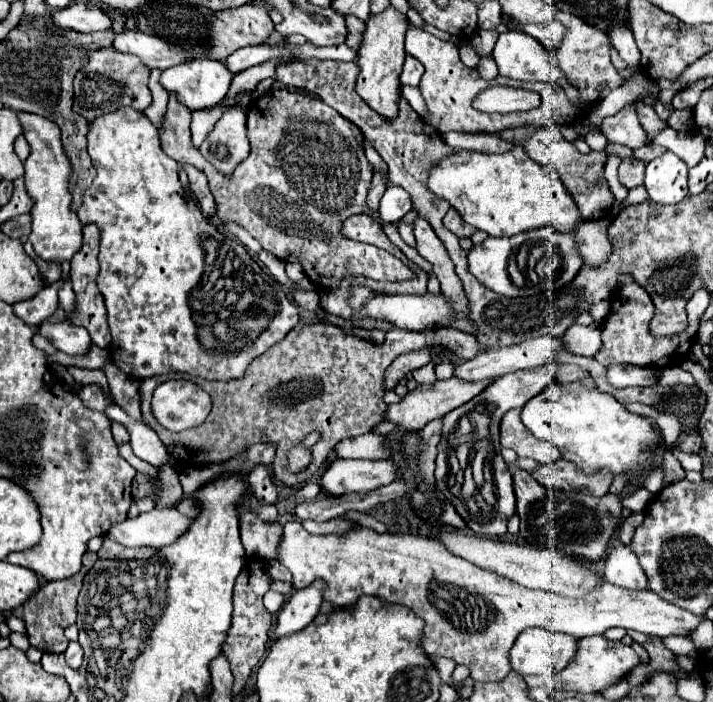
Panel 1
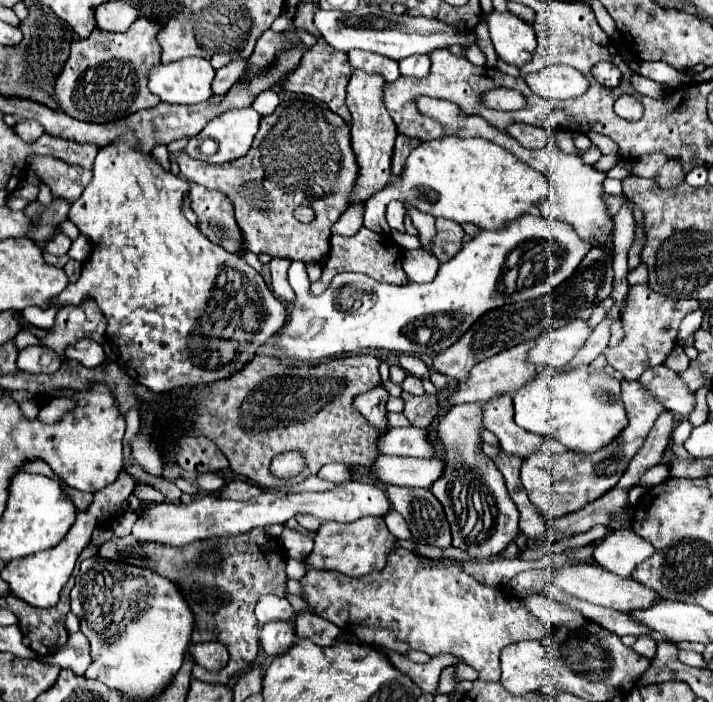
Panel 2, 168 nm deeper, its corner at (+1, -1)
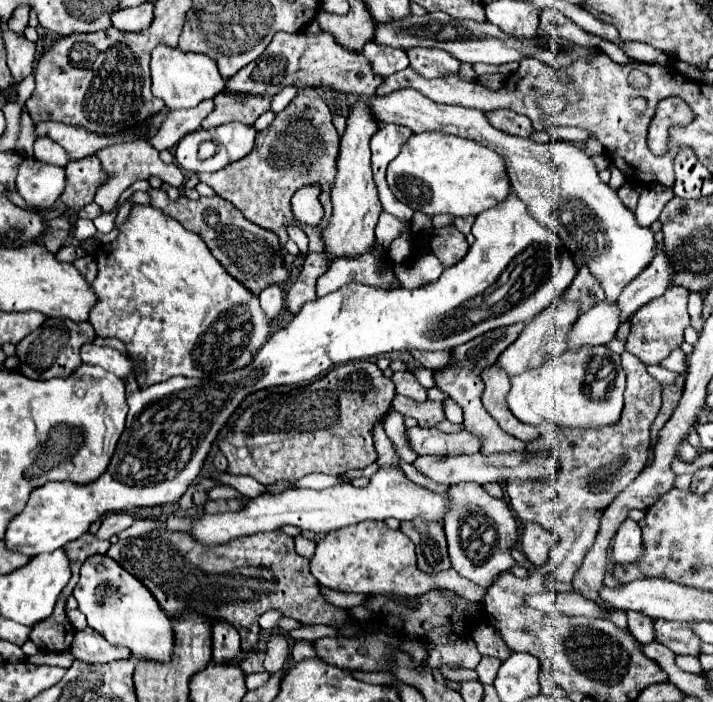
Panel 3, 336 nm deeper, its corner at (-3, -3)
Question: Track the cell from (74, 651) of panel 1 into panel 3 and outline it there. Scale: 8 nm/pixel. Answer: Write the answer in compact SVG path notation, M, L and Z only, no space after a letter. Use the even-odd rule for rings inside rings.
M84 628L74 634L74 642L68 650L76 660L84 660L86 664L104 664L112 660L128 658L130 652L122 646L108 644L96 630Z

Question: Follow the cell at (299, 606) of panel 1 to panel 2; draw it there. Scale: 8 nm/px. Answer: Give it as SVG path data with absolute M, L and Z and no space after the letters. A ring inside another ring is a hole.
M290 620L284 622L268 622L260 630L260 646L268 656L284 654L296 642L296 630Z

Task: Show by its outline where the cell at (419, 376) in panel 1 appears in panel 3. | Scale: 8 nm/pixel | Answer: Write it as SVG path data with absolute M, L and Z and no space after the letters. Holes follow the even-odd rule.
M404 370L404 372L394 372L392 382L396 384L396 394L408 396L416 402L424 402L426 400L426 388L416 380L416 376L412 376L412 372Z

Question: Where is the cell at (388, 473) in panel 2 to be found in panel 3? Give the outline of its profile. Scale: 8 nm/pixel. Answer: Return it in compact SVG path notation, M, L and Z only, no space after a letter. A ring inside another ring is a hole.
M480 452L470 454L470 456L418 456L414 462L414 468L422 472L426 478L440 482L440 484L458 484L458 482L478 482L478 484L488 484L488 482L510 482L510 480L550 480L554 472L558 470L558 460L556 458L536 458L532 462L524 462L524 452L512 452L512 454L494 454L494 456L484 456Z

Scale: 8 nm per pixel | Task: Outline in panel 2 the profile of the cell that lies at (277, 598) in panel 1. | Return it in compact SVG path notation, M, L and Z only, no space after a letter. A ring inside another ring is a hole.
M262 596L256 604L254 614L260 624L266 624L270 620L290 620L294 616L294 610L286 598Z

